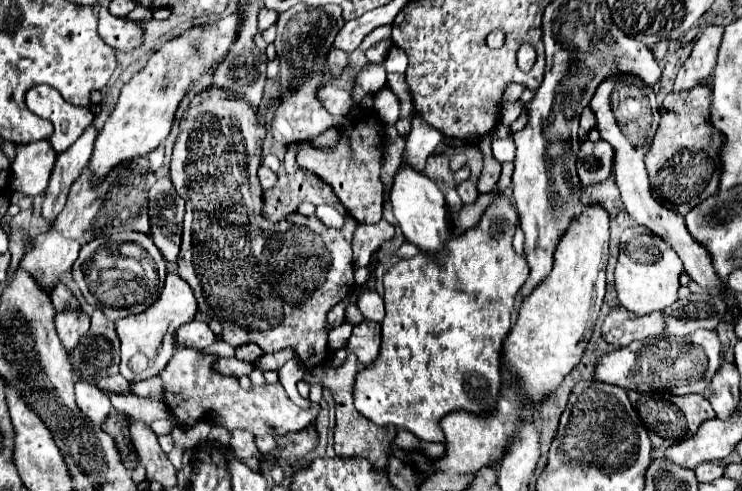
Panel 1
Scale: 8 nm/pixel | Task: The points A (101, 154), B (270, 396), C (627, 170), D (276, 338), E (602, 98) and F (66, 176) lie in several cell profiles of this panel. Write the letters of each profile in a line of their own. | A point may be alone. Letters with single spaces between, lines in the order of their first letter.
A
B
C E
D
F

